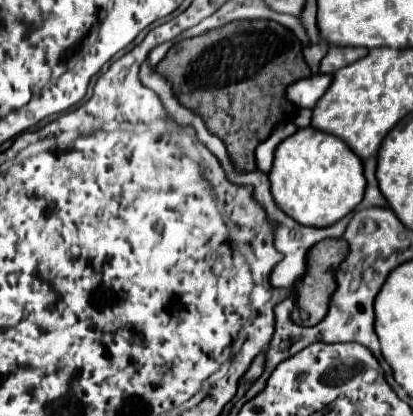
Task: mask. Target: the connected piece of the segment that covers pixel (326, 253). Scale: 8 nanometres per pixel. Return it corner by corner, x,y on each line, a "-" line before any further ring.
325,239
317,243
311,249
311,253
307,253
307,275
303,275
303,279
299,279
299,287
295,287
299,297
299,307
305,313
303,325
307,327
317,325
325,317
329,307
329,297
335,291
335,269
347,257
347,253
349,253
349,245
343,239

